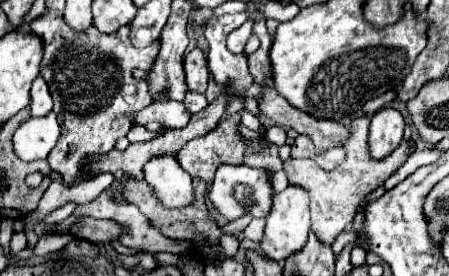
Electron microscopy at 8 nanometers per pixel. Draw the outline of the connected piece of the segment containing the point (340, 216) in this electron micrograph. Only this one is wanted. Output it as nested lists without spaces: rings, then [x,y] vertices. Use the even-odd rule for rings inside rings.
[[[366,116],[357,117],[352,120],[350,132],[352,136],[348,138],[348,142],[344,144],[346,150],[346,162],[340,164],[336,170],[326,172],[322,170],[316,162],[308,160],[308,158],[288,158],[284,162],[284,170],[288,174],[290,184],[296,186],[304,186],[310,192],[310,210],[312,210],[312,230],[318,234],[318,238],[322,238],[322,242],[332,244],[334,238],[346,230],[346,226],[350,226],[358,214],[358,208],[364,204],[366,196],[372,194],[378,186],[382,186],[386,182],[388,176],[392,176],[414,152],[416,142],[414,140],[402,140],[400,146],[386,158],[382,160],[374,160],[370,156],[368,149],[368,133],[371,119]]]

